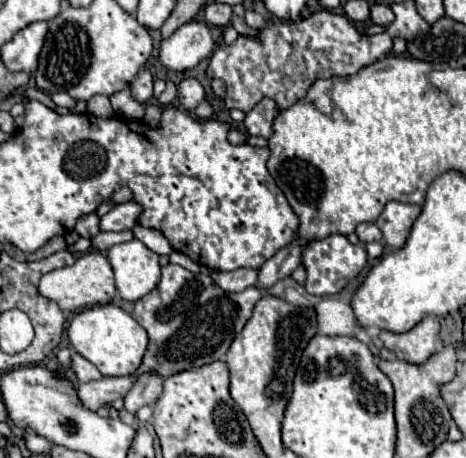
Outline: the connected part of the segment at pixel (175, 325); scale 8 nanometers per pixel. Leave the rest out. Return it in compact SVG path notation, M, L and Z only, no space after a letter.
M173 263L161 267L157 287L141 297L133 309L133 317L149 333L149 347L137 373L155 369L159 375L169 377L181 369L195 369L197 365L223 359L259 299L261 291L257 287L247 287L241 293L225 293L219 289L217 295L217 285L207 273L195 275Z

